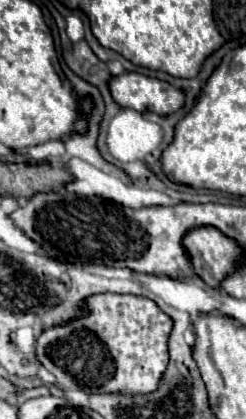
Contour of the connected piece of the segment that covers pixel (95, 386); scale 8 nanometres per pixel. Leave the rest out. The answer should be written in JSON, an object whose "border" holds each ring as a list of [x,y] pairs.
{"border":[[[93,295],[87,299],[87,313],[79,319],[73,319],[65,327],[45,329],[37,341],[37,357],[41,365],[51,371],[57,379],[57,385],[63,389],[81,389],[87,393],[151,393],[157,389],[161,375],[165,373],[169,353],[167,339],[173,321],[151,301],[133,295]]]}

